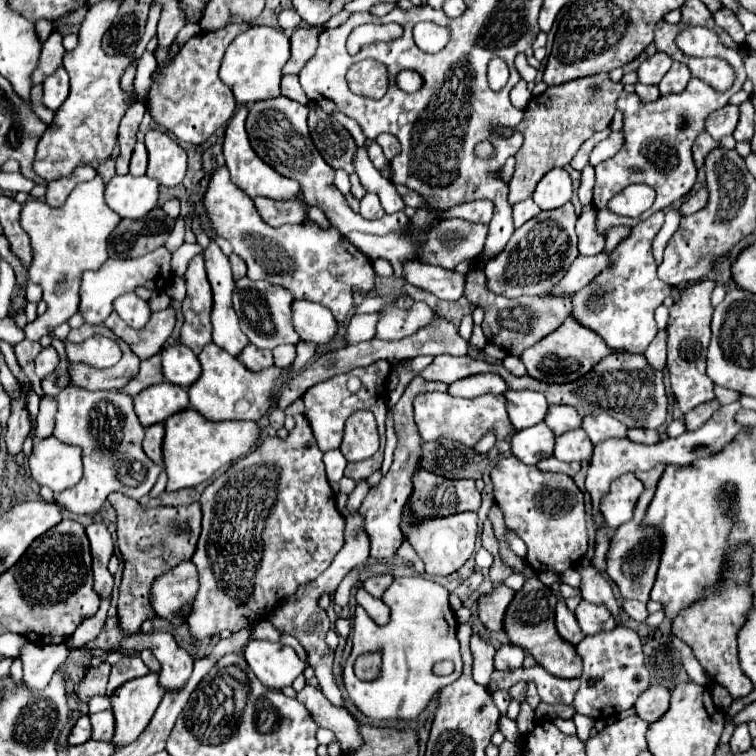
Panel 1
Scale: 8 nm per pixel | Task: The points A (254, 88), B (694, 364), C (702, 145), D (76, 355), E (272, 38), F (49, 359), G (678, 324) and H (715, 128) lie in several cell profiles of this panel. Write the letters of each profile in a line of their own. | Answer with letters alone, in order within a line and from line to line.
A E
B G
C
D
F
H

